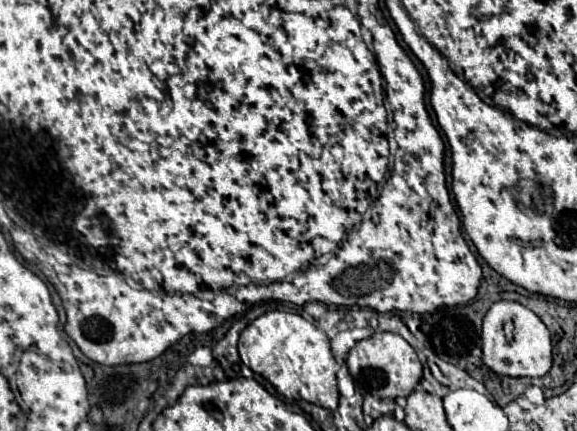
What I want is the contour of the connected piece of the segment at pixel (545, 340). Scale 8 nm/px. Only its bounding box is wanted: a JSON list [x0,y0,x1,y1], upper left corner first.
[481,302,553,378]

